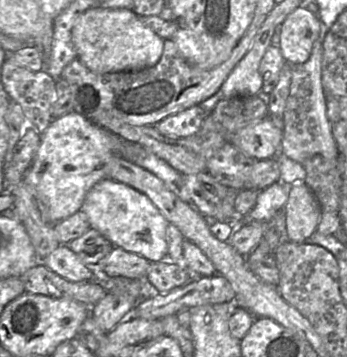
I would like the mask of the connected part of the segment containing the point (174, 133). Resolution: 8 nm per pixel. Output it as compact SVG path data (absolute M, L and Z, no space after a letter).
M198 104L163 118L154 127L170 138L188 137L200 130L208 114Z

